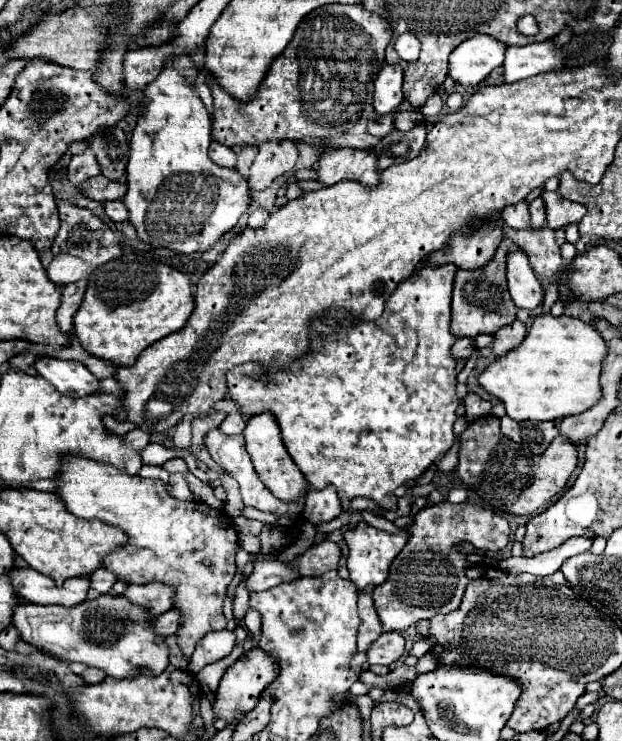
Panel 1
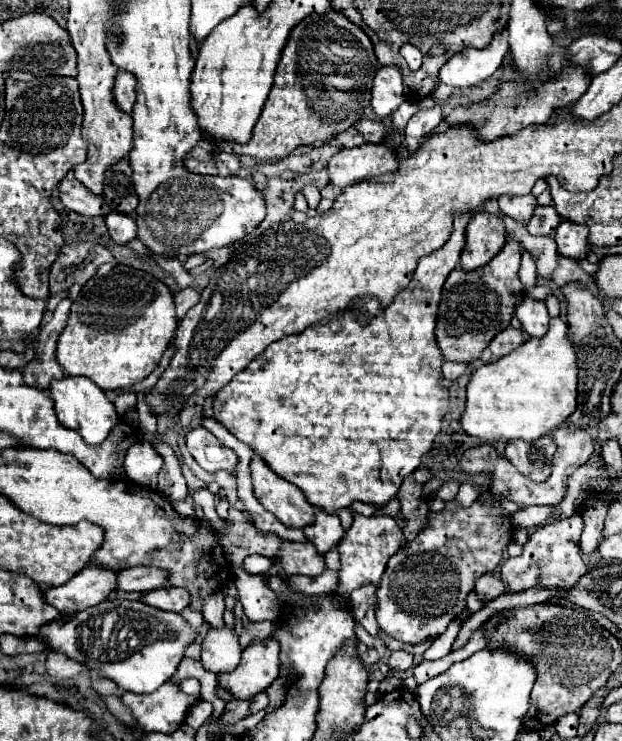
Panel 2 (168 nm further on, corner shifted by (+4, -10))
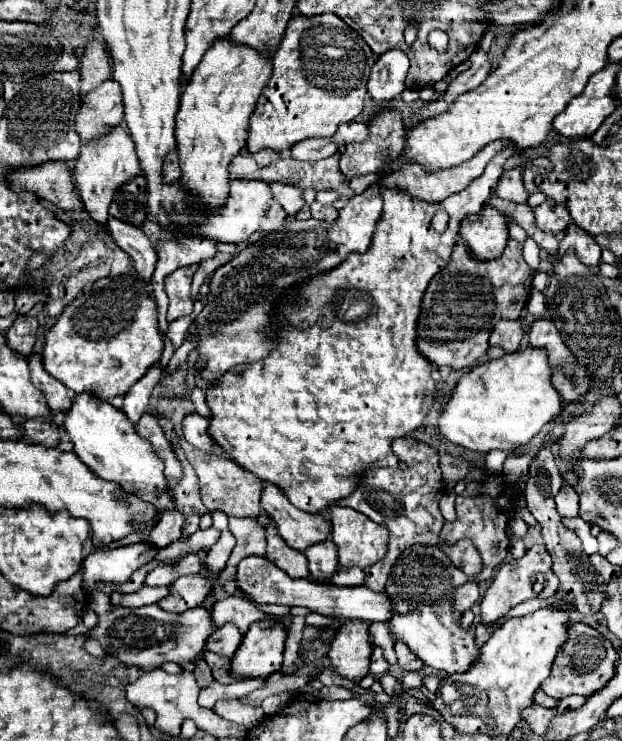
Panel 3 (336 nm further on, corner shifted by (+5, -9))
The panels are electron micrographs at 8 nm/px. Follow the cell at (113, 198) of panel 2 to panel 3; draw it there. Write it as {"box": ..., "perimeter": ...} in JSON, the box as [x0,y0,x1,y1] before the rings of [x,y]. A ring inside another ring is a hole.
{"box":[110,176,146,226],"perimeter":[[[134,176],[116,190],[114,200],[110,204],[110,216],[120,218],[124,222],[132,222],[134,226],[142,226],[142,222],[146,220],[144,200],[146,200],[146,180],[144,176]]]}

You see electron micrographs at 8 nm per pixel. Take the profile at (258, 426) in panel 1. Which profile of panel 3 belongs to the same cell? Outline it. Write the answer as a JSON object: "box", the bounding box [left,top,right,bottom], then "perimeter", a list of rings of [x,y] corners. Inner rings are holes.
{"box":[260,482,332,550],"perimeter":[[[262,482],[260,504],[262,510],[274,520],[278,534],[290,548],[304,550],[310,544],[326,540],[332,532],[326,514],[310,516],[302,510],[296,510],[296,506],[288,502],[288,496],[284,496],[284,492],[280,492],[278,486],[272,486],[272,482]]]}

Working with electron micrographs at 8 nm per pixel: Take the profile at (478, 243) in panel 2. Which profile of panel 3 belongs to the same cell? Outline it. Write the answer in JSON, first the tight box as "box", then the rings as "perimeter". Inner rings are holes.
{"box":[460,206,508,260],"perimeter":[[[484,206],[478,214],[464,218],[460,238],[474,258],[492,260],[498,258],[508,244],[508,222],[498,210]]]}

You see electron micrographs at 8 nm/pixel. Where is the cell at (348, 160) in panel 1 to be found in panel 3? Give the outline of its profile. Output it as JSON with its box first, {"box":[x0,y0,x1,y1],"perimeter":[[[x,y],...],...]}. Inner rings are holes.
{"box":[340,108,406,180],"perimeter":[[[392,108],[382,110],[380,114],[374,116],[374,120],[370,124],[370,138],[366,142],[352,142],[352,144],[344,146],[344,152],[340,154],[340,172],[348,180],[370,176],[370,174],[380,174],[380,170],[388,162],[394,162],[402,156],[404,146],[406,146],[406,130],[404,130],[400,112],[396,112]]]}

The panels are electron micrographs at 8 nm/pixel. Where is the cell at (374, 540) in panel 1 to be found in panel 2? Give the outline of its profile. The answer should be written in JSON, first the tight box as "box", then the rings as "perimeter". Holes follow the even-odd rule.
{"box":[337,513,403,597],"perimeter":[[[355,513],[351,527],[349,527],[349,531],[345,533],[345,537],[339,545],[339,555],[341,555],[339,579],[341,579],[341,583],[339,583],[337,595],[349,597],[351,591],[361,587],[365,581],[379,583],[379,579],[381,579],[381,575],[387,567],[389,557],[401,549],[401,541],[403,541],[401,527],[389,515],[365,517],[365,515]]]}

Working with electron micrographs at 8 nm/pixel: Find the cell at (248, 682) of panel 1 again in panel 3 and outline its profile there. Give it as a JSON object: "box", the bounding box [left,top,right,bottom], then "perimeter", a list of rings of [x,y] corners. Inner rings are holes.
{"box":[230,620,286,680],"perimeter":[[[260,620],[250,626],[240,648],[232,656],[230,674],[238,680],[266,678],[280,670],[286,630],[276,620]]]}

